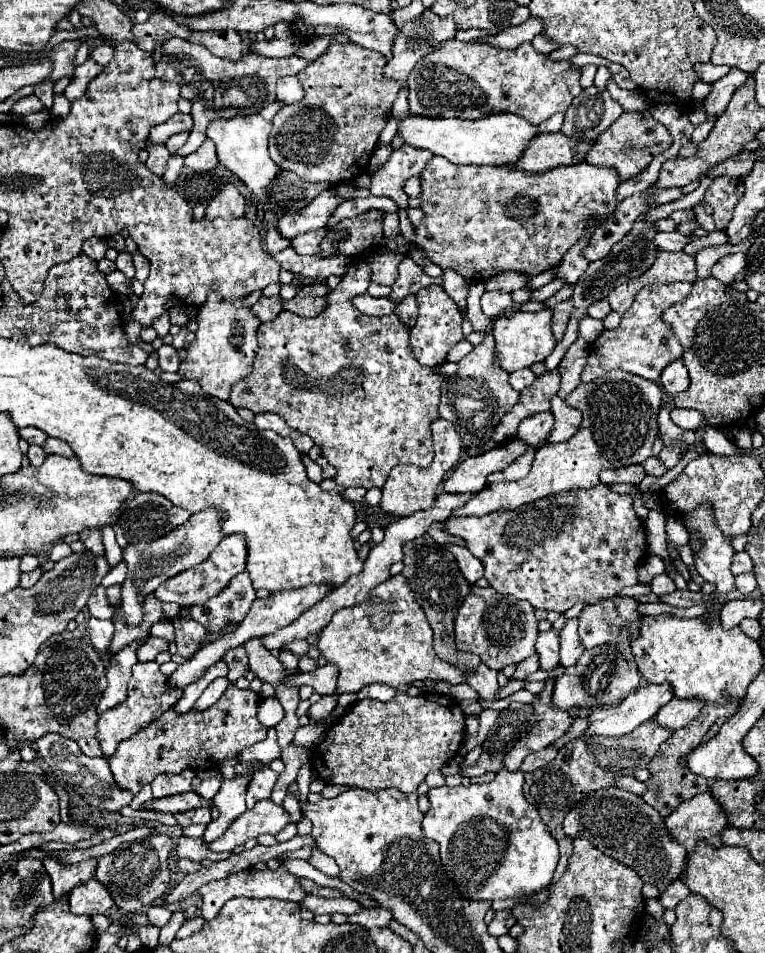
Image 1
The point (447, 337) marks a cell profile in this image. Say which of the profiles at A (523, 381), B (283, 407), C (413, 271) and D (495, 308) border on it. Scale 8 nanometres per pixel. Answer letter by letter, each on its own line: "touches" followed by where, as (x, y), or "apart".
A: apart
B: touches (414, 356)
C: touches (428, 285)
D: apart

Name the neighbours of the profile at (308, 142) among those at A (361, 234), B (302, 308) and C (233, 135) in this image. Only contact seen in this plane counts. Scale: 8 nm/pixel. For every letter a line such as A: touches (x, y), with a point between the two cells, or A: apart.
A: apart
B: apart
C: touches (269, 149)

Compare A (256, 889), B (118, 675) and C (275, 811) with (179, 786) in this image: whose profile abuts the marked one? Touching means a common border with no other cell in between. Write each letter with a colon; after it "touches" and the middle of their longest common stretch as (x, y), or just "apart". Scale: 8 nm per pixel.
A: apart
B: apart
C: apart

